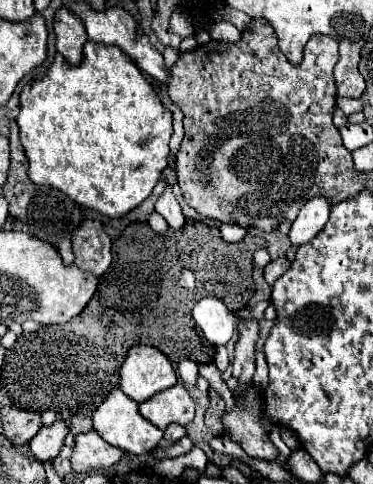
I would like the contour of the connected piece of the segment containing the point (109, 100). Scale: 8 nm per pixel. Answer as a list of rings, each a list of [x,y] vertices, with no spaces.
[[[69,8],[55,12],[53,28],[57,34],[57,50],[67,60],[57,54],[47,74],[23,88],[21,112],[17,116],[21,142],[29,158],[29,178],[35,184],[59,188],[79,206],[93,208],[111,218],[123,216],[153,192],[161,172],[167,168],[169,138],[173,134],[171,112],[161,104],[151,84],[119,46],[87,42],[85,24]]]

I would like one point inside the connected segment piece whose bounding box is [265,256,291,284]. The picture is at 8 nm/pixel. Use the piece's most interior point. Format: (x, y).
(277, 267)

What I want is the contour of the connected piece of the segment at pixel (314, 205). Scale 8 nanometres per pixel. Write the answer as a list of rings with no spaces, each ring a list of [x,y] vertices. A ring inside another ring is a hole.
[[[311,198],[309,202],[305,202],[303,210],[297,214],[293,226],[291,226],[291,232],[289,232],[289,238],[295,246],[301,246],[309,240],[315,238],[315,234],[321,232],[321,228],[327,224],[329,220],[329,210],[331,210],[331,204],[327,202],[327,198]]]

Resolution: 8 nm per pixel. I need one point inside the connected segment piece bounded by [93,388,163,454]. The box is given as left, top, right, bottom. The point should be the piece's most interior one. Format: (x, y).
(117, 420)

